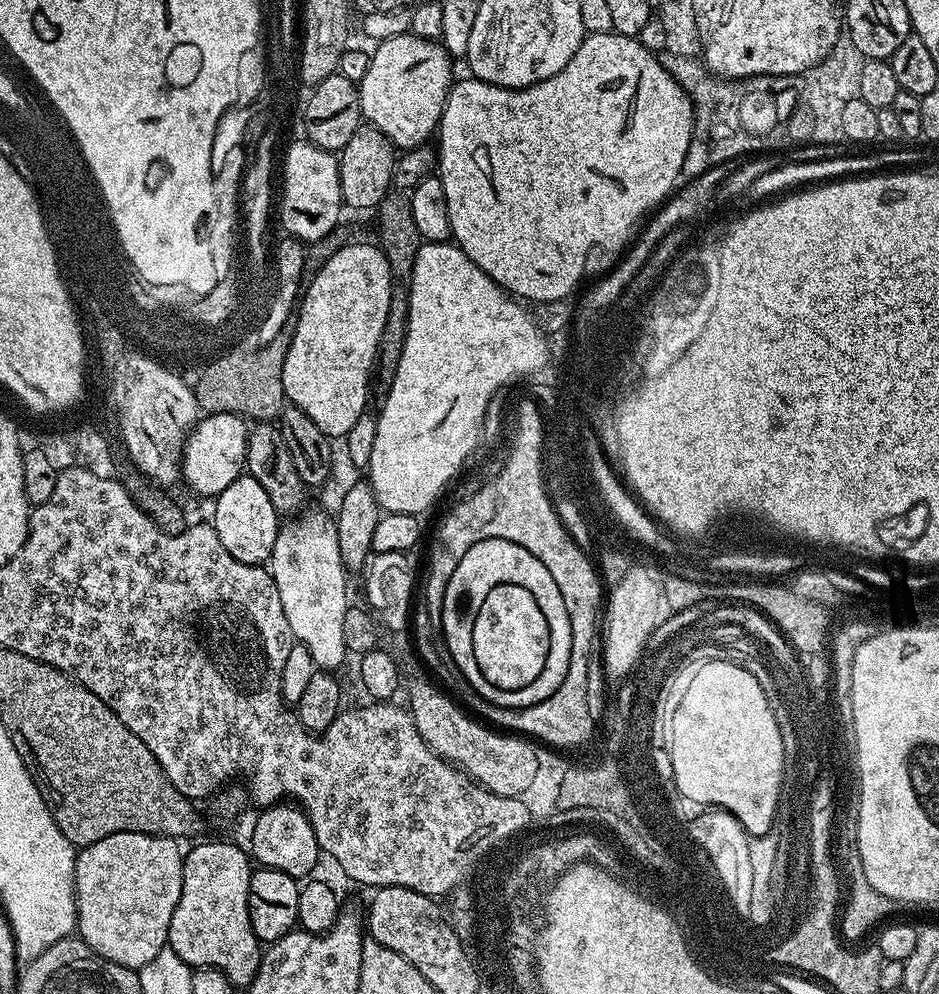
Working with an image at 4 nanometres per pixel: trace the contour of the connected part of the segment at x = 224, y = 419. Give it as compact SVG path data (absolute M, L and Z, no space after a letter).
M207 413L196 421L184 440L184 456L180 460L183 483L189 484L200 496L215 498L246 472L249 425L243 415Z

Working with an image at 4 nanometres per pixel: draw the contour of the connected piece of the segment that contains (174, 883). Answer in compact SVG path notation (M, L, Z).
M119 832L76 854L76 932L102 958L138 970L167 945L170 918L182 898L185 853L171 836Z

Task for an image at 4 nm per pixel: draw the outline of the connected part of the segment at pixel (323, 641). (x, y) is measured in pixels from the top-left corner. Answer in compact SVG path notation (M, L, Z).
M308 512L295 517L291 522L281 523L280 532L276 535L274 550L270 561L272 581L278 586L278 598L282 598L282 610L286 610L286 622L292 631L293 641L302 643L310 650L317 669L340 670L344 656L349 655L346 641L342 638L342 618L350 607L348 600L349 573L338 554L338 530L336 521L324 512Z

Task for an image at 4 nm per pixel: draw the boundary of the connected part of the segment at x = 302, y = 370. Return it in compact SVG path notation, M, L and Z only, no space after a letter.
M349 242L323 262L325 264L317 270L308 289L307 284L303 289L298 304L300 313L294 320L294 338L282 368L282 386L287 403L302 410L302 414L306 414L306 418L310 418L310 422L314 422L314 426L318 426L324 436L343 438L350 426L354 426L354 422L365 415L367 408L364 407L370 404L369 380L390 311L393 278L391 262L385 256L385 249L380 246L375 248L372 244Z

